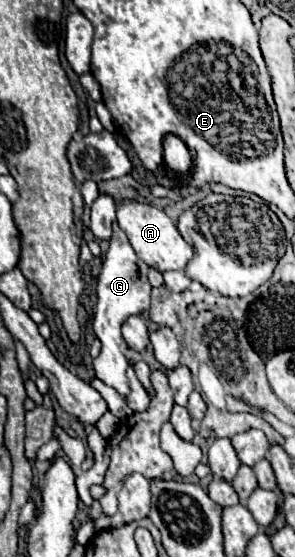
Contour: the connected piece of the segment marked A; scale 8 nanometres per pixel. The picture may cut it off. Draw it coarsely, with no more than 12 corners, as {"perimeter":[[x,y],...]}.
{"perimeter":[[124,199],[118,225],[160,273],[184,269],[192,247],[152,203]]}

